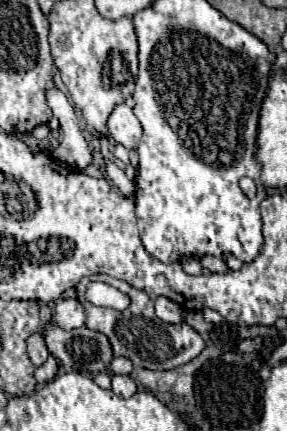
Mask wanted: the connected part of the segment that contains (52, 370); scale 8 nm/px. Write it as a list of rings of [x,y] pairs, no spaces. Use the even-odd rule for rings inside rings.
[[[49,356],[49,358],[45,360],[45,364],[43,364],[43,366],[39,366],[39,368],[35,370],[35,378],[37,378],[37,382],[39,382],[39,384],[49,382],[55,374],[57,374],[57,360],[55,360],[53,356]]]

